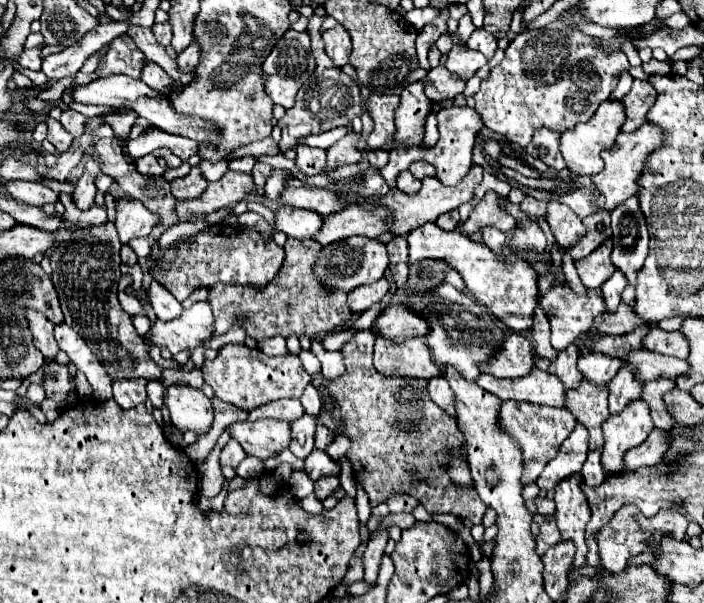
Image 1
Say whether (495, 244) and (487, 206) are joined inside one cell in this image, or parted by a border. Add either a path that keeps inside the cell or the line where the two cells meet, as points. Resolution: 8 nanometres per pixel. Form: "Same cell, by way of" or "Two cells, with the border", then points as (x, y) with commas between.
Two cells, with the border (482, 232), (484, 228), (494, 227), (497, 228), (497, 231), (505, 232), (508, 235)

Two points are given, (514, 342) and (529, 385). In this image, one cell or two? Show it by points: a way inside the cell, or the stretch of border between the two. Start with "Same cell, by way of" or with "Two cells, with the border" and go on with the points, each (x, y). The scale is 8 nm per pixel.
Two cells, with the border (481, 373), (491, 374), (492, 376), (496, 376), (496, 378), (521, 378), (527, 376), (535, 367)

